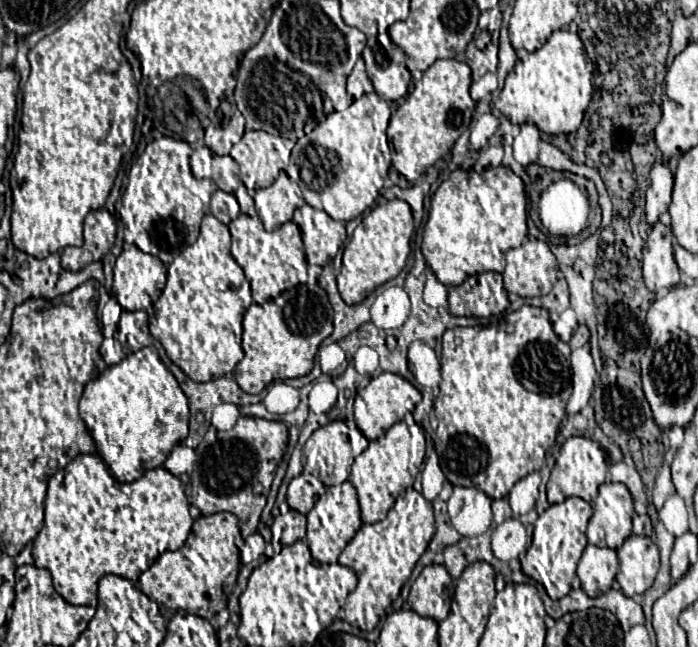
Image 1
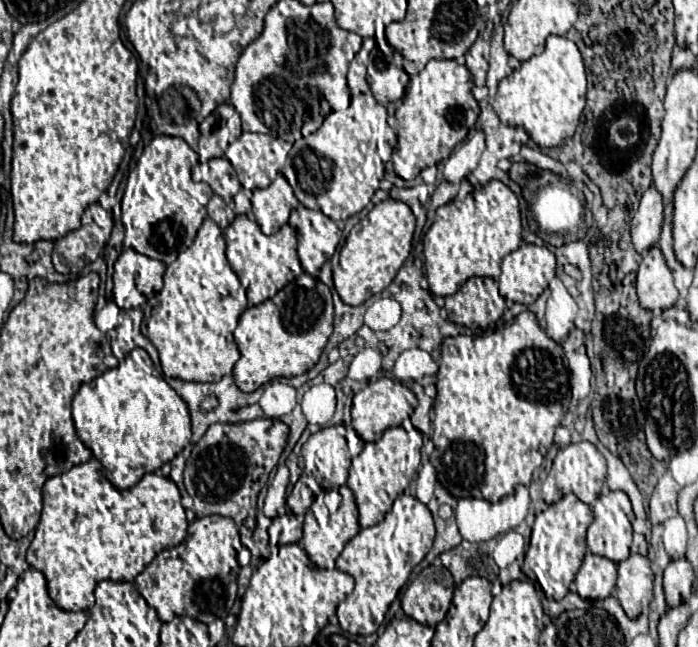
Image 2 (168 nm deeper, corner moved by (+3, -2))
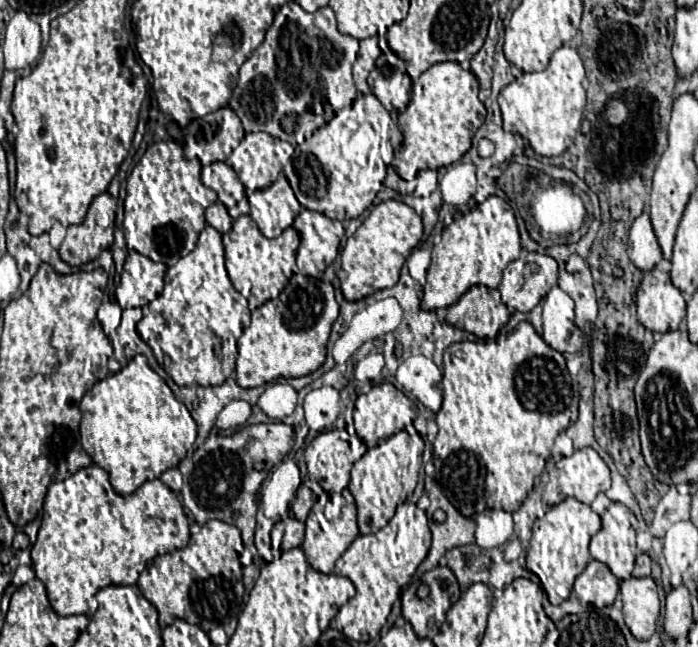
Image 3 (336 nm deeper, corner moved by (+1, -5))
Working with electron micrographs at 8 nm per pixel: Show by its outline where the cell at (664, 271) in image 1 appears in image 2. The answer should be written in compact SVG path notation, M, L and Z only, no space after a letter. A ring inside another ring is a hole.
M657 244L643 252L643 262L637 272L637 296L641 306L653 312L677 304L679 294L673 284L673 274L667 268Z

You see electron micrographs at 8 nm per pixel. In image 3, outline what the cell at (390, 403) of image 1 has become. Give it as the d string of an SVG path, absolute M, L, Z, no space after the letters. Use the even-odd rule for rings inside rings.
M393 383L375 385L369 393L359 395L353 411L355 431L365 441L367 447L375 447L379 439L389 439L391 435L399 433L413 419L415 419L415 403L407 399Z

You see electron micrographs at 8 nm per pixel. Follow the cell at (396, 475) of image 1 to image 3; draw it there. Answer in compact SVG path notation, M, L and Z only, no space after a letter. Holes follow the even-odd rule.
M399 431L377 447L369 449L367 455L353 465L349 491L357 505L357 523L363 535L385 527L395 515L395 507L401 501L406 501L409 493L413 493L422 467L423 450L424 442L419 434L411 436L407 431Z

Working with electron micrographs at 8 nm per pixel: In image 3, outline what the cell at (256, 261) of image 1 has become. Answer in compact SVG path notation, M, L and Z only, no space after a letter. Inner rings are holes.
M241 215L233 221L229 233L223 235L225 245L225 267L233 287L249 301L249 309L263 305L269 299L275 299L291 275L297 273L295 265L295 251L299 247L299 233L289 227L279 237L267 239L259 229L257 223L249 215Z

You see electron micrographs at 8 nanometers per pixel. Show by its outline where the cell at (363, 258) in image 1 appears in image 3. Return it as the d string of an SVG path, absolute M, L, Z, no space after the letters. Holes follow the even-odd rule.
M381 201L373 207L361 227L347 239L341 251L341 270L338 272L340 289L347 301L359 301L375 291L393 287L399 273L415 245L423 237L421 217L403 201Z

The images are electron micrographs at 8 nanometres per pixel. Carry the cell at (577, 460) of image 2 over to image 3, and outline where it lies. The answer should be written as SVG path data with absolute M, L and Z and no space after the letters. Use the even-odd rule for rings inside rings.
M585 447L585 449L579 449L579 451L575 450L575 453L569 456L562 457L563 459L557 457L557 465L555 465L555 471L551 473L551 477L549 477L549 483L547 483L547 487L545 487L545 491L543 491L543 501L547 503L547 505L557 505L557 503L561 503L563 499L567 499L567 497L575 497L575 499L579 499L581 503L593 503L593 499L597 497L597 493L601 493L601 491L607 491L609 487L611 487L611 477L609 477L609 467L607 467L607 463L599 457L599 453L597 451L593 451L593 449L589 449L589 447Z

